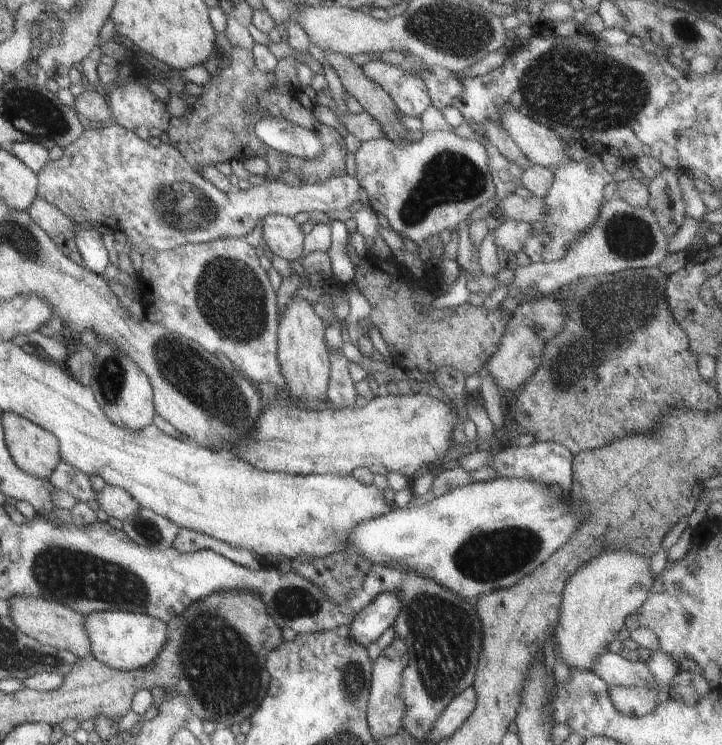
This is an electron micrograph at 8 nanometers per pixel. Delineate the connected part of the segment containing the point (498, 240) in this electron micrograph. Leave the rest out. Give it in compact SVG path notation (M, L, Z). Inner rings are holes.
M508 219L493 231L494 242L501 255L507 251L518 254L533 234L532 223L515 219Z

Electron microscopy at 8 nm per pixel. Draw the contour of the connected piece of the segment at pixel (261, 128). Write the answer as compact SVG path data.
M262 116L255 123L254 132L260 141L273 150L294 155L294 157L299 157L300 159L310 159L321 152L322 146L320 140L312 131L292 123L289 120L287 121L287 119L281 121L274 116Z

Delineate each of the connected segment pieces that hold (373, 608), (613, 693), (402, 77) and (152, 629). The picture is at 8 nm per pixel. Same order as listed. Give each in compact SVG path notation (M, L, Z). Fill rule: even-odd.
M382 592L372 602L364 605L364 608L356 614L356 618L347 623L350 626L350 636L356 640L356 644L366 646L393 625L393 622L400 616L404 602L396 594Z
M611 685L609 695L612 706L626 716L644 716L658 704L657 688Z
M370 60L361 68L369 80L376 82L390 96L400 114L420 117L431 105L423 80L406 67Z
M100 610L86 616L85 632L93 658L116 670L134 671L136 668L146 668L159 656L166 642L168 623L148 613Z

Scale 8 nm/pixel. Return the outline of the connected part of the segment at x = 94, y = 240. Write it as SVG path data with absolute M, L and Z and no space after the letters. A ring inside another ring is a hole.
M76 221L74 224L75 234L73 240L83 259L83 266L92 273L104 274L110 261L100 234L92 226L85 223Z

